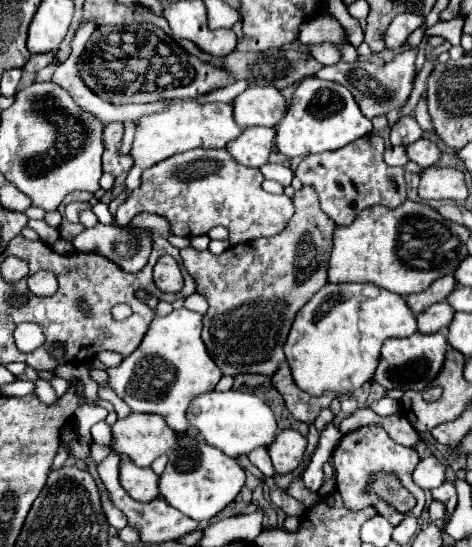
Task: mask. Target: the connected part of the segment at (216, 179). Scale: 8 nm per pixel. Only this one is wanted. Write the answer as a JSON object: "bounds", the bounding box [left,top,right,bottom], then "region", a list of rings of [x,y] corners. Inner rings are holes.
{"bounds":[115,150,293,244],"region":[[[191,150],[183,152],[179,156],[171,156],[171,160],[163,160],[151,168],[147,168],[141,176],[141,186],[131,190],[127,200],[117,208],[115,222],[119,226],[127,226],[139,212],[151,212],[159,214],[169,220],[171,230],[175,236],[201,236],[207,234],[215,226],[225,226],[229,230],[231,244],[249,242],[263,236],[273,236],[281,232],[287,224],[287,220],[293,216],[293,202],[285,194],[267,194],[261,188],[263,174],[255,168],[247,168],[243,164],[237,164],[231,154],[223,150]]]}

